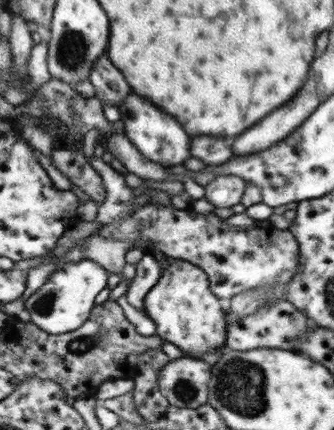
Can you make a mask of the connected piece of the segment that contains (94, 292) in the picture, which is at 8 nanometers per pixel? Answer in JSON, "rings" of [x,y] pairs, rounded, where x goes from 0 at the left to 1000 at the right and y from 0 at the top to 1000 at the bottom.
{"rings":[[[263,602],[165,626],[144,653],[75,700],[93,747],[165,781],[243,763],[278,733],[281,716],[290,714],[290,688],[323,663],[323,637],[314,621]]]}

